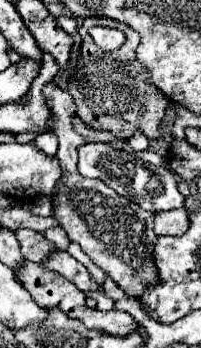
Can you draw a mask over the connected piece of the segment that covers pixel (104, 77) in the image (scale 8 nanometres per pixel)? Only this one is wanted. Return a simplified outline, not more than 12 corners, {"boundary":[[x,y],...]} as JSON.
{"boundary":[[85,18],[69,76],[79,120],[129,140],[163,138],[167,96],[141,72],[135,30],[113,52]]}

